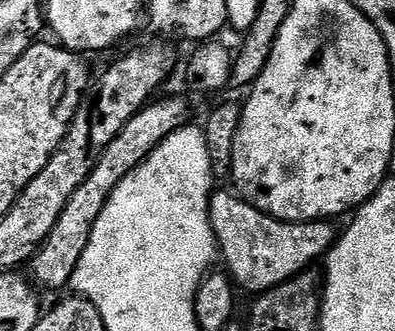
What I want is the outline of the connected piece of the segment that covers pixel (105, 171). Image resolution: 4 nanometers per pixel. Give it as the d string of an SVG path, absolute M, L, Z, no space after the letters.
M167 97L159 101L152 100L126 122L125 128L103 151L97 165L94 166L93 173L70 197L53 232L28 262L27 269L30 269L34 277L32 280L36 284L41 283L51 289L63 286L66 288L70 284L77 262L89 243L89 237L92 236L93 225L96 224L97 217L101 215L101 209L106 205L113 189L132 169L148 158L157 144L163 143L174 131L186 126L190 120L188 117L189 105L183 98Z

